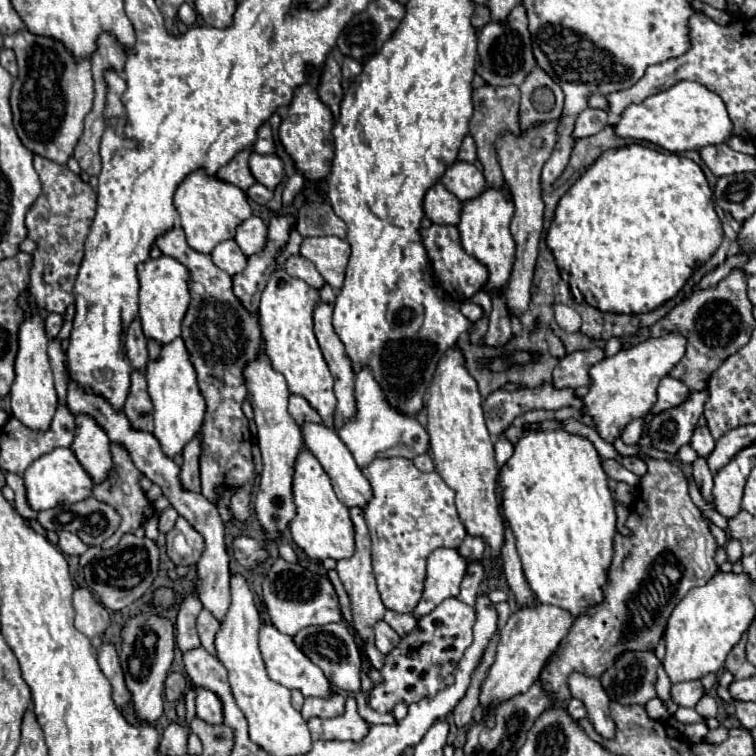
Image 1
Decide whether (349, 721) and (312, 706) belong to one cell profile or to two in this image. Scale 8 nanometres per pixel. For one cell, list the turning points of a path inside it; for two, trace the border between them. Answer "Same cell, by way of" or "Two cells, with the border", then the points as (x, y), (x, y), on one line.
Two cells, with the border (308, 722), (314, 718), (332, 719), (333, 717), (340, 717), (346, 711), (346, 698)

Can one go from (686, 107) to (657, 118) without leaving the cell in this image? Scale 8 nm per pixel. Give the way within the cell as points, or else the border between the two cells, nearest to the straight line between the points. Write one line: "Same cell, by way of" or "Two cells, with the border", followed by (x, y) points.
Same cell, by way of (671, 114)

